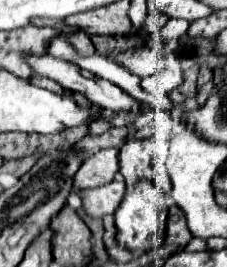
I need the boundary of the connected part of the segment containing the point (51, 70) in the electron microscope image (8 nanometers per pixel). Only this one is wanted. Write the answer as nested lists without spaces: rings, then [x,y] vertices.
[[[50,54],[32,56],[32,58],[28,58],[28,62],[36,76],[54,78],[64,88],[82,92],[86,98],[90,98],[90,102],[94,102],[100,108],[108,108],[114,112],[144,110],[144,104],[138,102],[136,98],[132,98],[130,94],[126,94],[122,88],[118,88],[116,84],[112,84],[108,80],[98,78],[96,74],[92,74],[88,70],[82,70],[80,66],[76,66],[72,62],[58,60]]]

